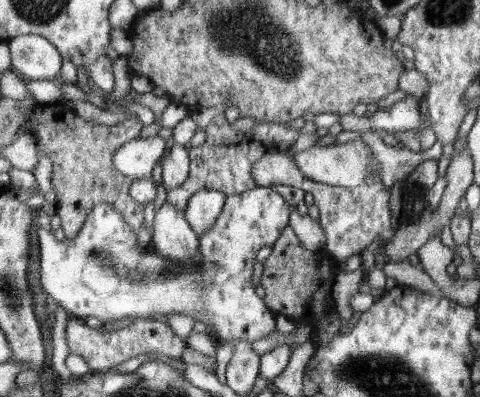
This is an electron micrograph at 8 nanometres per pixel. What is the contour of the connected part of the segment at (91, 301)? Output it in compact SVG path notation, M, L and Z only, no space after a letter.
M252 188L248 192L230 194L226 196L224 208L220 216L216 218L212 230L204 234L196 234L200 248L198 248L198 262L170 262L166 258L160 258L152 244L146 248L136 248L136 234L134 230L124 222L124 218L114 210L112 204L102 202L92 208L88 214L86 224L78 232L78 236L70 240L56 240L50 230L38 228L38 264L40 264L40 286L42 290L56 300L58 306L68 310L70 318L84 320L86 316L94 316L98 320L112 322L122 318L154 318L154 314L182 314L190 316L196 322L208 324L218 340L232 342L232 340L248 340L250 344L254 340L266 338L276 326L274 314L268 310L262 298L256 296L250 276L254 258L262 248L270 248L282 234L282 230L288 226L290 218L290 206L284 202L284 198L274 192L274 188Z

